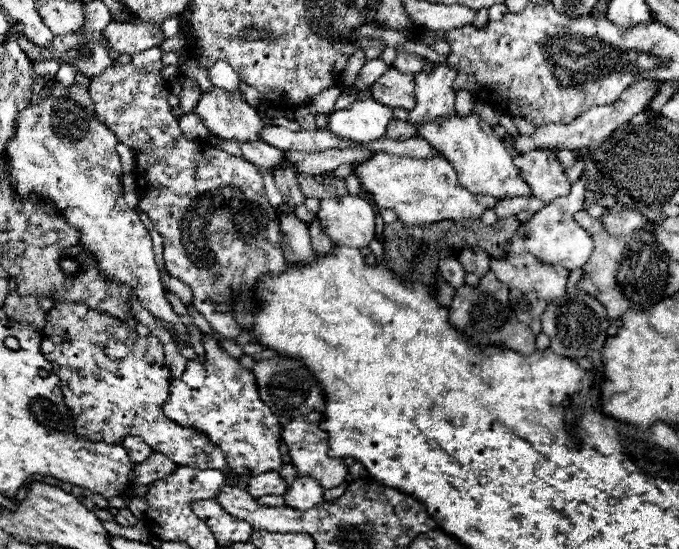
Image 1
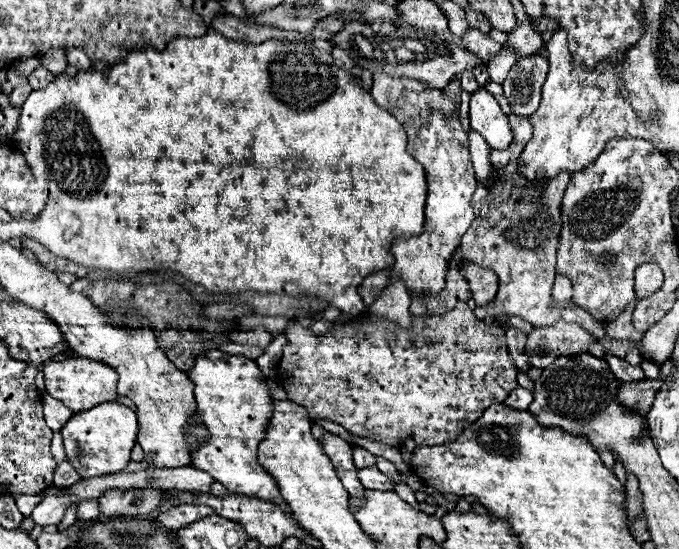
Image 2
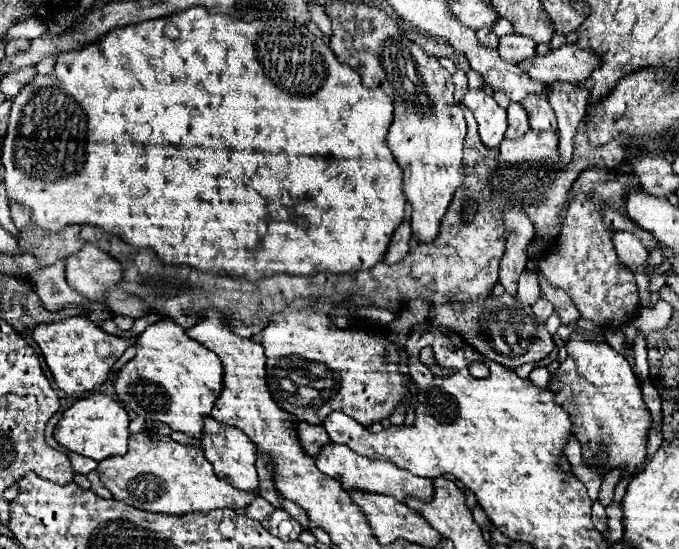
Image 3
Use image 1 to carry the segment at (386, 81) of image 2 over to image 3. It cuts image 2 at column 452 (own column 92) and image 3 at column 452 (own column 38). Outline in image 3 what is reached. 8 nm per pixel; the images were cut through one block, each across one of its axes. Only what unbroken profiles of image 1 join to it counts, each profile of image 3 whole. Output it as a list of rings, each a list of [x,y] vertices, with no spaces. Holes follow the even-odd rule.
[[[332,2],[326,6],[326,14],[332,20],[330,48],[336,58],[356,70],[364,86],[382,88],[394,102],[394,122],[386,142],[402,168],[402,192],[412,204],[412,234],[420,244],[430,244],[456,188],[464,180],[462,144],[466,122],[452,100],[452,74],[416,42],[408,40],[398,22],[378,8]]]

